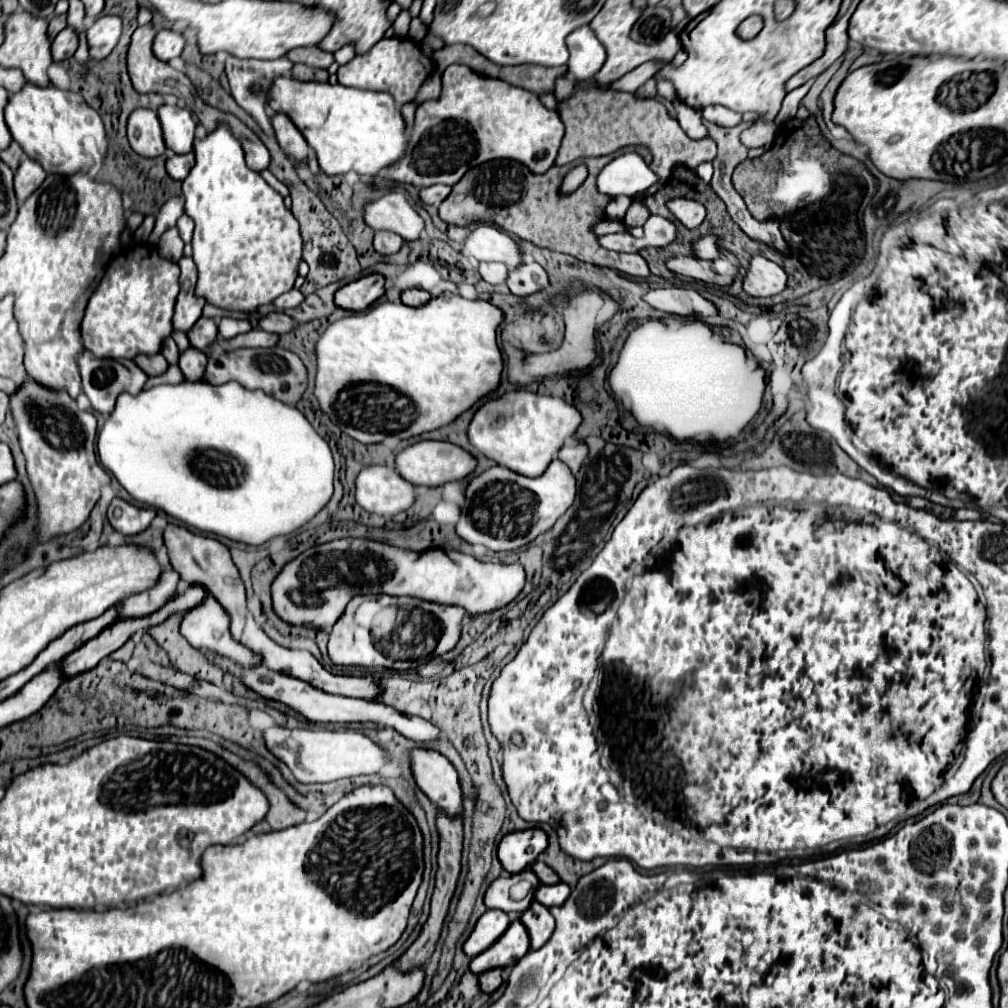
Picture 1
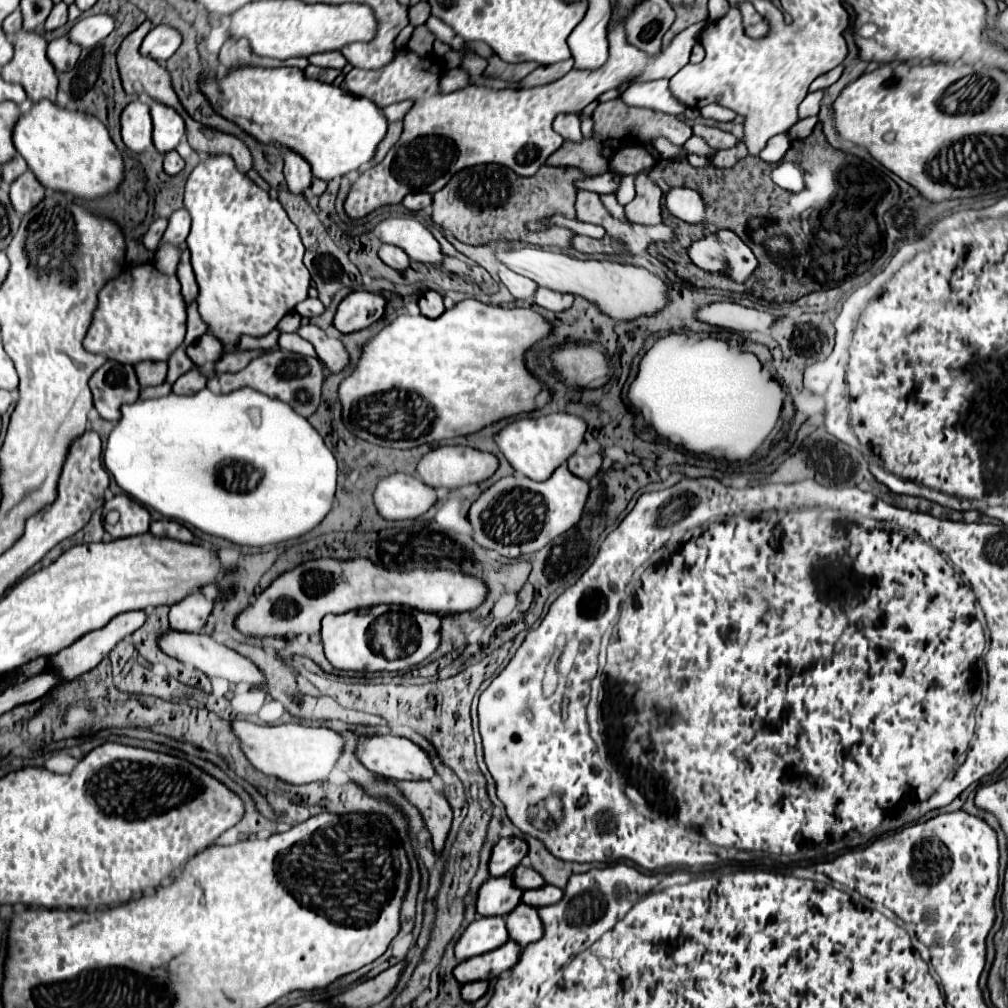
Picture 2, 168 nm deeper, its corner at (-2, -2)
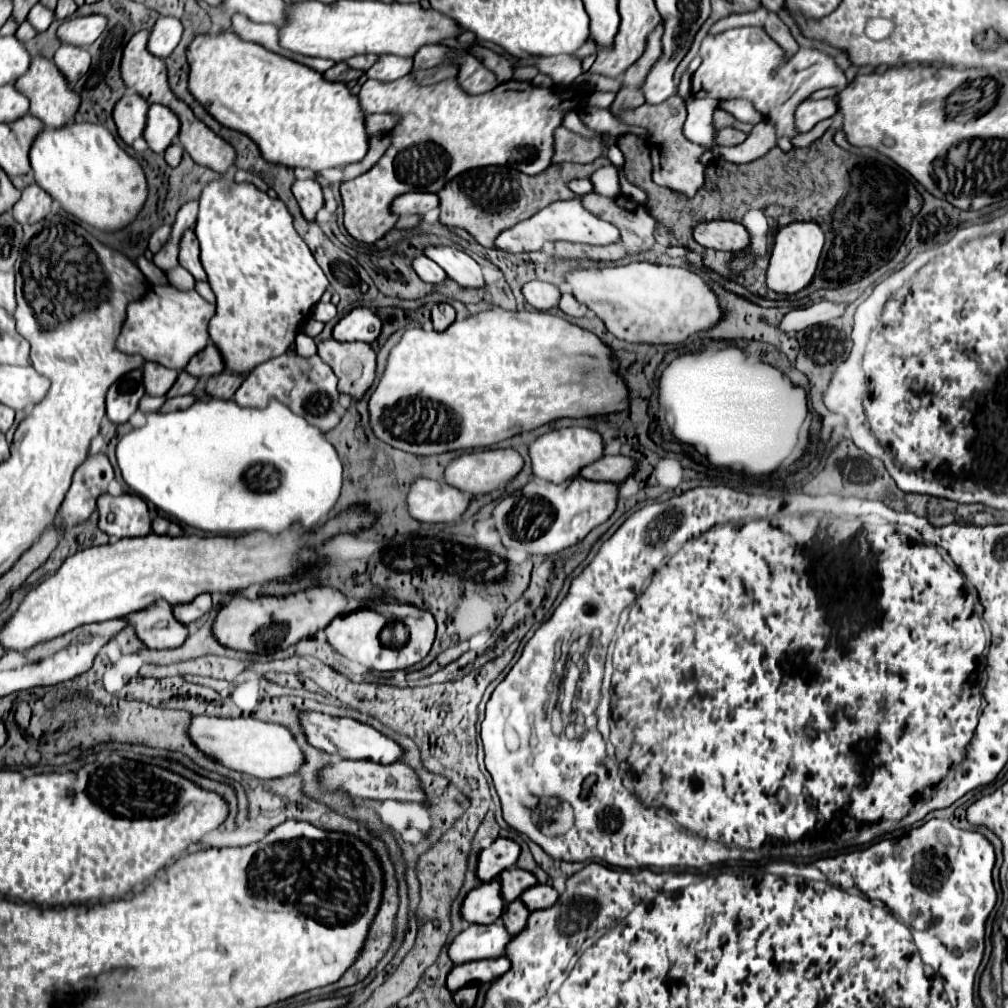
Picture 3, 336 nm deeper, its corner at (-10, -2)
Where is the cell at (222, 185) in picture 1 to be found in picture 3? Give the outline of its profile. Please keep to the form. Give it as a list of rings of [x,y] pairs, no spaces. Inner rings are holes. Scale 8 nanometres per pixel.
[[[219,179],[205,187],[199,199],[195,235],[201,243],[201,263],[207,271],[207,281],[217,295],[217,313],[209,321],[209,337],[221,353],[225,371],[247,375],[257,365],[289,349],[299,327],[311,317],[313,305],[317,305],[327,291],[329,281],[307,243],[297,235],[285,203],[281,199],[271,199],[251,183]]]

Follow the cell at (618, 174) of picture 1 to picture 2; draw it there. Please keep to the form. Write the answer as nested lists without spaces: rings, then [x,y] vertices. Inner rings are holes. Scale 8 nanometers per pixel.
[[[607,171],[607,173],[595,175],[595,177],[577,181],[577,187],[579,189],[587,189],[587,191],[595,191],[599,195],[607,195],[607,193],[617,193],[617,189],[621,185],[621,179],[623,179],[621,175]]]

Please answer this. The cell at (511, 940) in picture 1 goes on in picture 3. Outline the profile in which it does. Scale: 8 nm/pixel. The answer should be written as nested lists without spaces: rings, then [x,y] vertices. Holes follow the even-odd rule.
[[[503,957],[461,963],[461,965],[455,965],[447,975],[447,989],[455,993],[457,989],[469,983],[491,983],[497,977],[501,977],[505,971],[509,971],[509,959],[503,959]]]

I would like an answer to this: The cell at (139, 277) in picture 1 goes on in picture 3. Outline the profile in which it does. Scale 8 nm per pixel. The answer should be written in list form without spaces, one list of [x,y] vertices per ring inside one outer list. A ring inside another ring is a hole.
[[[171,285],[151,287],[143,299],[129,303],[117,347],[131,355],[139,353],[145,361],[155,361],[163,367],[181,371],[193,355],[207,347],[207,325],[213,315],[215,305],[201,299],[197,291],[179,291]]]

